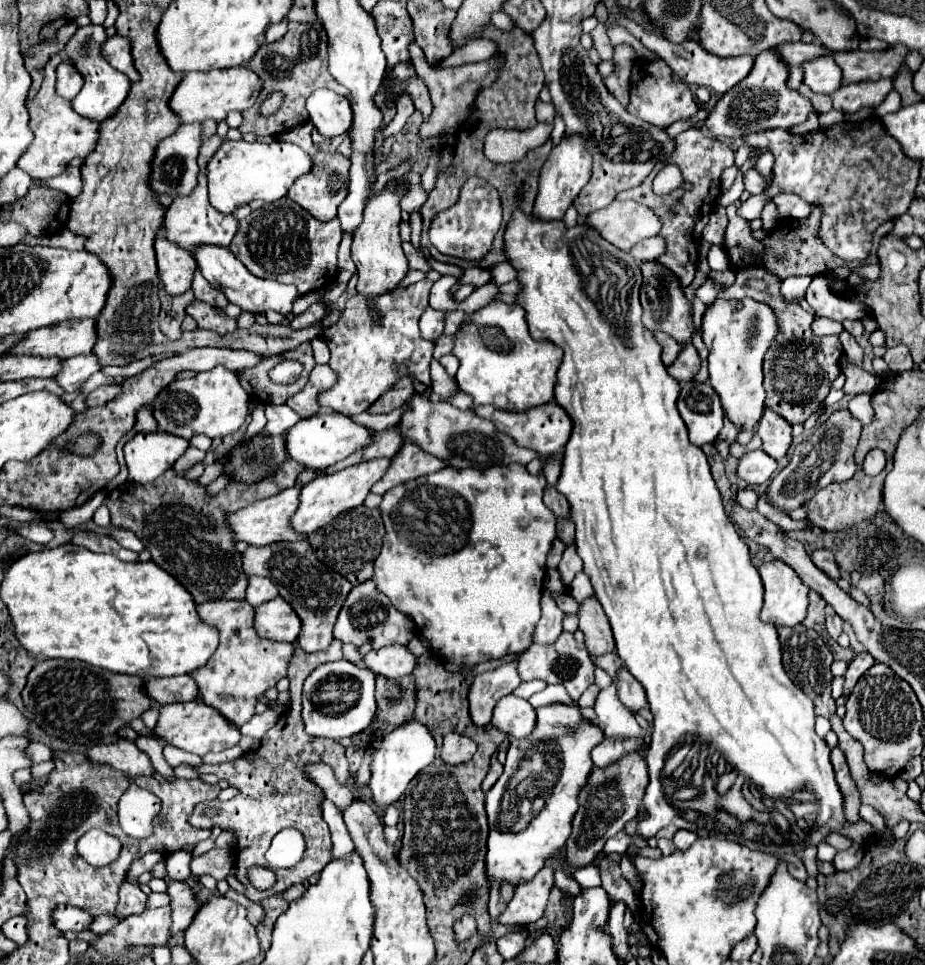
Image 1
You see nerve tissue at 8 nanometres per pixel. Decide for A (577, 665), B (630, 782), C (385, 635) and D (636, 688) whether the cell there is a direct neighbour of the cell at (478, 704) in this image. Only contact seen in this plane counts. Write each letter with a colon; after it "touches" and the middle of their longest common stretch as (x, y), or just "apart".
A: touches (517, 668)
B: apart
C: apart
D: apart

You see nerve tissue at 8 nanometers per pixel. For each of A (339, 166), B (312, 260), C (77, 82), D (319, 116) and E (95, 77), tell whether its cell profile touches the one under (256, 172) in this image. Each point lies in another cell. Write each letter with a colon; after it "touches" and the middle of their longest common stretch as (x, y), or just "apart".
A: touches (307, 153)
B: touches (276, 199)
C: apart
D: apart
E: apart

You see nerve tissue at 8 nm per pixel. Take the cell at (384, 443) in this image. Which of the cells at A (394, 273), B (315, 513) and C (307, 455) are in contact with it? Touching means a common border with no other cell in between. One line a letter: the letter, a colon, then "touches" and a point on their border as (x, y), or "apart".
A: apart
B: touches (358, 463)
C: touches (352, 453)

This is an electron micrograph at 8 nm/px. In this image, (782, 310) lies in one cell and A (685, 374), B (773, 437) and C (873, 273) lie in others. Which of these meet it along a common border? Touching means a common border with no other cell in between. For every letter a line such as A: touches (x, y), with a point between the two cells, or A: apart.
A: apart
B: touches (778, 414)
C: apart

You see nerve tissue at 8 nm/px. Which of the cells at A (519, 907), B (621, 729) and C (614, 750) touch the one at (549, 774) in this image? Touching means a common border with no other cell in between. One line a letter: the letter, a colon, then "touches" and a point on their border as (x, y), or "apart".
A: touches (531, 879)
B: touches (599, 727)
C: touches (593, 748)

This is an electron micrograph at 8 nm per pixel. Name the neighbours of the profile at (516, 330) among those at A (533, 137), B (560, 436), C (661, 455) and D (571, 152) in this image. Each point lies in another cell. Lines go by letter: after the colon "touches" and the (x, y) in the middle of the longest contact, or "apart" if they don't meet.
A: apart
B: touches (539, 405)
C: touches (544, 340)
D: apart

